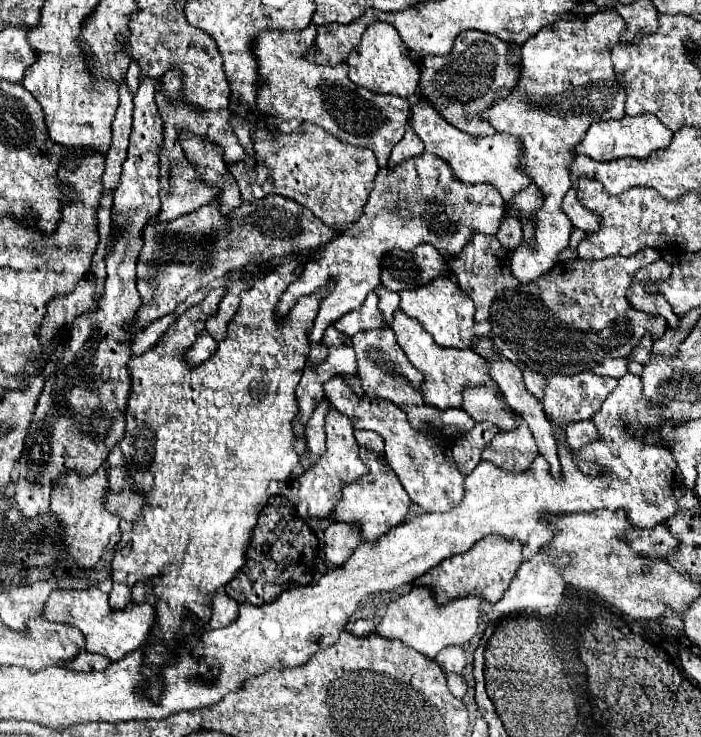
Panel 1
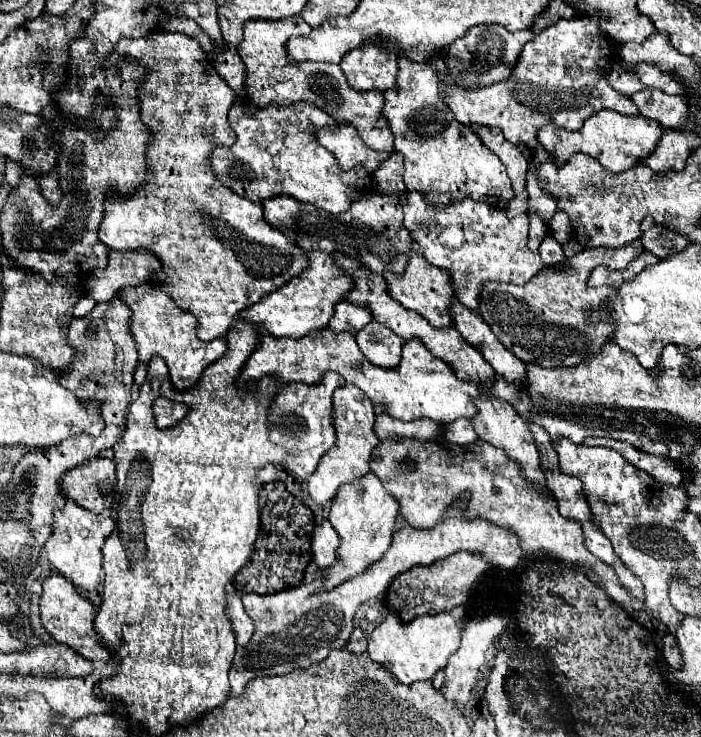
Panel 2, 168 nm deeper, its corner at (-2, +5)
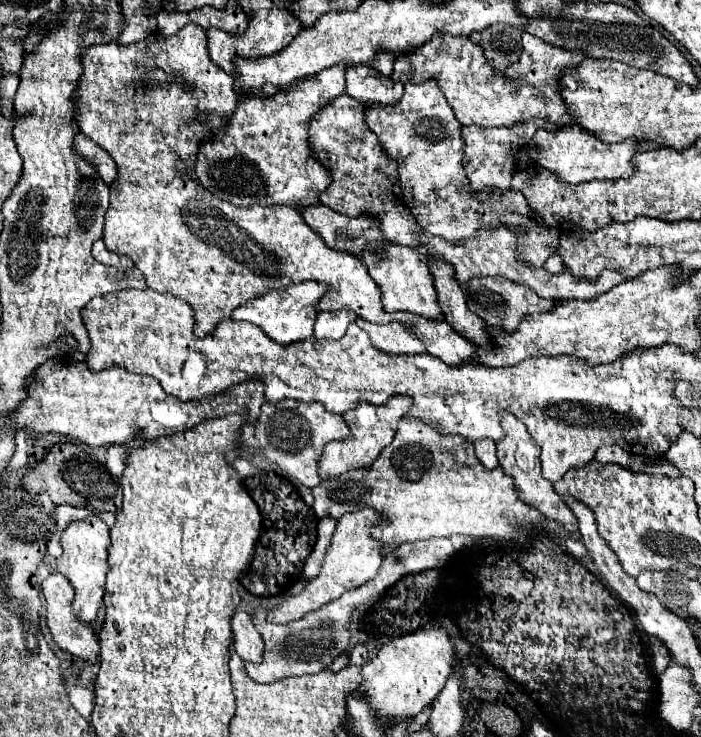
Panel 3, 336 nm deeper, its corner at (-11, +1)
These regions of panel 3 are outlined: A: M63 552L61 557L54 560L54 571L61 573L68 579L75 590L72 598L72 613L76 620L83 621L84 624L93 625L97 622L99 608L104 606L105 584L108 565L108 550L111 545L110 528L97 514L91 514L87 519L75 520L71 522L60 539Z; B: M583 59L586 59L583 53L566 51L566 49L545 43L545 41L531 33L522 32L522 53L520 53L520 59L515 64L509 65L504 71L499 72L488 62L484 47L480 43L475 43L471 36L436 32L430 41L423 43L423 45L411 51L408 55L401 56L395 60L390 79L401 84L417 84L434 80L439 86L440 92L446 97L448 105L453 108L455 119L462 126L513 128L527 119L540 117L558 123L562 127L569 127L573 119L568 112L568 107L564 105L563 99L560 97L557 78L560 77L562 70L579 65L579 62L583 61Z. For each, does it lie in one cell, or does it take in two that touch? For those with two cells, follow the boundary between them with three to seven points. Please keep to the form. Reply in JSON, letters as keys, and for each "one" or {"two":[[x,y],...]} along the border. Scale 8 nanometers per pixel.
{"A":"one","B":"one"}

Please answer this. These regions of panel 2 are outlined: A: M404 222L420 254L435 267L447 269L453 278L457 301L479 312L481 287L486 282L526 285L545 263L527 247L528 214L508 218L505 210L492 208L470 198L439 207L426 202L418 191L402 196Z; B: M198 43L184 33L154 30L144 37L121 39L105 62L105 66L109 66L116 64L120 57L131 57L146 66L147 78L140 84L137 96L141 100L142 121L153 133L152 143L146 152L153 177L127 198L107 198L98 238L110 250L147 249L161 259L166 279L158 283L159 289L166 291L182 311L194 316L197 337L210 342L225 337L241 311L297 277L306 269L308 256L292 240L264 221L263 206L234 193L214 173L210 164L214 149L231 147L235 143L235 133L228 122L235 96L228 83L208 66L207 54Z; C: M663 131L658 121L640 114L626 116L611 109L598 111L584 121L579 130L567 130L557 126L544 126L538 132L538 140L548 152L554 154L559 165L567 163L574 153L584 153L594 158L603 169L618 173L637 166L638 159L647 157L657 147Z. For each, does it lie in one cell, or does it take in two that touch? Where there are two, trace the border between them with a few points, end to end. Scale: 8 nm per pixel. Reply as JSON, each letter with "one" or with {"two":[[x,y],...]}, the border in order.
{"A":"one","B":"one","C":"one"}

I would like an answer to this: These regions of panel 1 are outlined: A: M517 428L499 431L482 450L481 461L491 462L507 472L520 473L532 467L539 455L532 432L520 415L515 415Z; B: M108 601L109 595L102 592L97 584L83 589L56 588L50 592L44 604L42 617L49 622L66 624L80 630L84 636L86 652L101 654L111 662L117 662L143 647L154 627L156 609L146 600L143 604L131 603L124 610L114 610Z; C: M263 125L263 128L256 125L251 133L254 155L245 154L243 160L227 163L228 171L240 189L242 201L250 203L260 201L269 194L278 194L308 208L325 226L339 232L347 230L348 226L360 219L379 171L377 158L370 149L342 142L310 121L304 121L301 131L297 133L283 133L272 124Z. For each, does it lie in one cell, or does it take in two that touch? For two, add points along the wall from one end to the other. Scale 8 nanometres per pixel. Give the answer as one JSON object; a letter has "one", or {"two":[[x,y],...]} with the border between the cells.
{"A":"one","B":"one","C":"one"}

